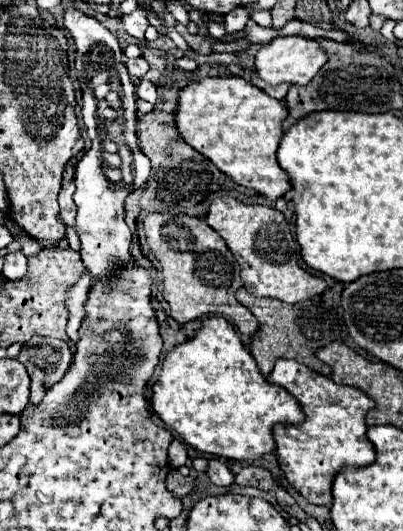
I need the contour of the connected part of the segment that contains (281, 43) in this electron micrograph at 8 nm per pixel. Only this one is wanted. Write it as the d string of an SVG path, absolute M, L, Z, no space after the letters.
M286 36L286 38L274 38L270 44L262 46L256 54L256 72L258 76L268 84L308 84L316 72L326 64L328 56L324 48L310 38L304 36Z

